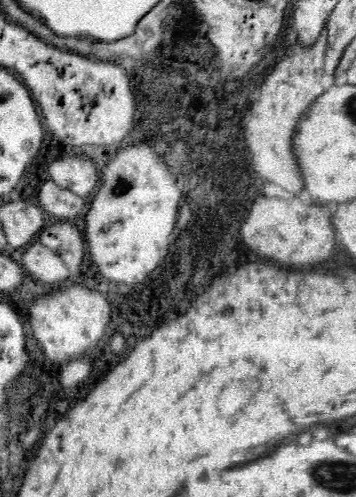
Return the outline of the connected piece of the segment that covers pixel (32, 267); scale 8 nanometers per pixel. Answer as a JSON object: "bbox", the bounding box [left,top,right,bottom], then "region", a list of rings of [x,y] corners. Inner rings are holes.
{"bbox":[23,241,69,284],"region":[[[39,241],[31,243],[23,254],[23,268],[27,273],[35,276],[35,279],[43,283],[66,284],[69,277],[69,268],[56,254]]]}

